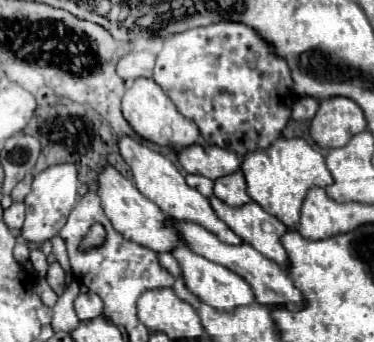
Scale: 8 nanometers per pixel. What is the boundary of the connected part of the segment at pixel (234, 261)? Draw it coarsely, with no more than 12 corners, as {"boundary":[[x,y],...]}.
{"boundary":[[179,222],[189,248],[253,288],[265,306],[305,308],[291,276],[251,244],[229,246]]}

